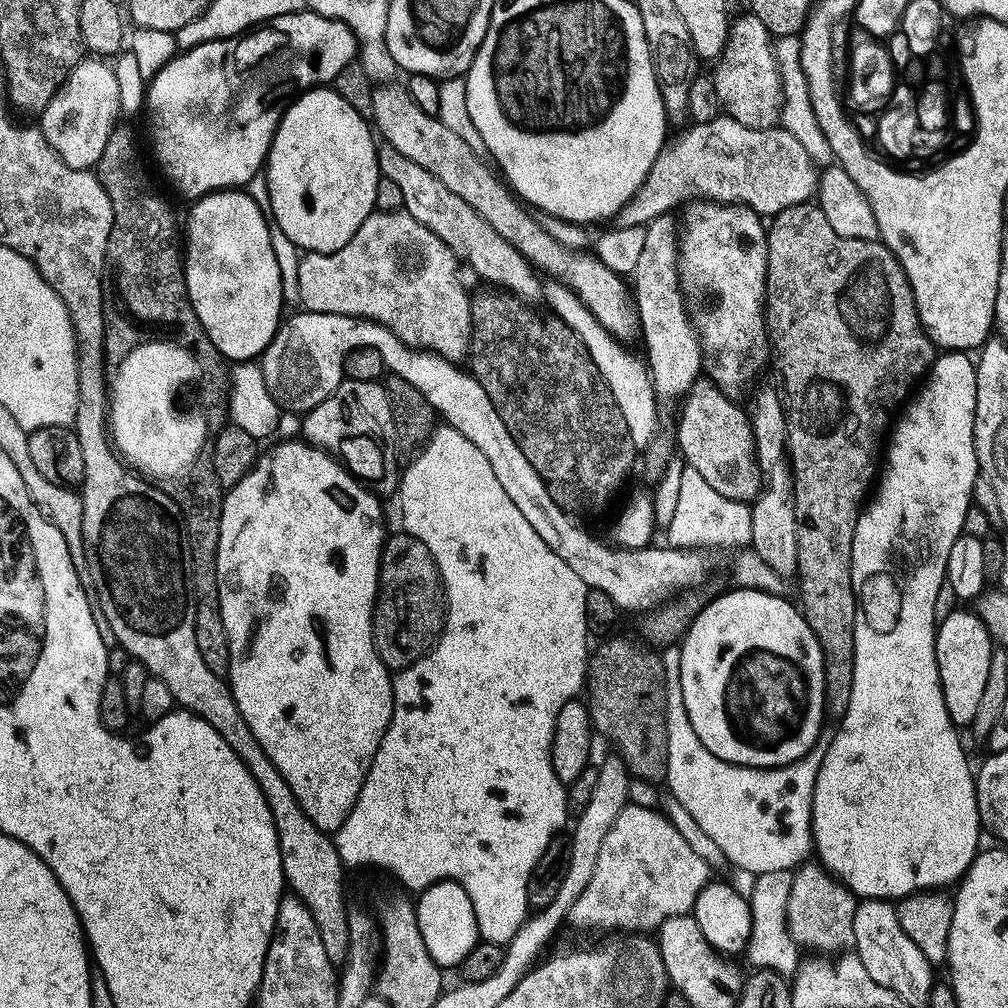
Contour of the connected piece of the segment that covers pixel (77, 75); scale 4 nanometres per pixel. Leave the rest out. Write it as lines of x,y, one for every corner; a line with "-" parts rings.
84,58
64,79
64,85
39,113
38,127
50,146
71,168
91,169
102,158
120,112
120,80
111,63
100,58

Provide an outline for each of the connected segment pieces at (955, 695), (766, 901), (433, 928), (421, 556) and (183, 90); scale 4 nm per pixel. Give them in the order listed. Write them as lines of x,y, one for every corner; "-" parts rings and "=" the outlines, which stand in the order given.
975,611
952,612
939,621
936,630
936,661
940,671
942,698
946,702
946,714
957,729
963,730
974,720
981,695
989,677
994,641
=
772,870
759,872
753,877
747,901
751,910
751,934
745,946
744,958
758,970
772,971
785,978
796,975
800,965
799,947
792,942
785,922
786,902
793,886
793,871
=
440,880
419,893
414,903
418,930
422,934
422,942
426,942
426,950
430,950
430,958
434,958
434,962
440,965
441,969
455,969
462,962
462,958
466,958
466,954
474,950
474,946
480,940
470,894
462,890
457,880
=
397,530
384,541
380,555
380,584
376,588
376,608
372,612
372,637
376,643
376,652
389,670
410,667
415,660
422,658
435,644
444,629
444,583
440,580
440,571
434,562
434,554
426,550
426,542
418,542
409,532
=
305,8
300,12
291,12
286,15
275,16
274,19
259,25
252,31
237,37
228,37
225,40
211,40
200,43
196,47
181,51
175,55
164,67
149,81
148,110
152,124
152,142
154,154
171,182
188,198
197,200
207,196
209,192
227,191
245,187
263,169
267,161
269,146
272,144
273,135
279,128
283,110
289,100
301,92
311,88
324,86
335,81
338,74
346,65
353,63
358,54
358,45
353,32
340,20
332,20
324,15
318,15
311,9

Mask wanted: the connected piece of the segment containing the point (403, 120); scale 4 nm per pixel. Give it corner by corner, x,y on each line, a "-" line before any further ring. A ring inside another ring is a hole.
396,82
381,84
372,93
374,106
371,119
383,143
398,150
398,154
406,154
410,162
418,162
422,170
430,170
430,174
434,174
434,178
438,178
442,186
454,190
454,194
458,194
462,202
474,206
474,210
482,214
482,218
486,218
486,222
490,222
490,226
506,242
510,242
514,250
521,252
533,268
545,277
552,276
548,278
571,290
610,335
621,342
628,342
632,335
635,337
638,332
638,317
633,293
629,285
628,288
624,285
625,277
610,270
591,251
575,252
574,249
559,244
531,216
533,213
513,195
508,184
491,167
488,169
484,165
485,157
481,153
470,150
470,146
466,146
466,142
458,138
458,134
451,132
440,121
439,116
431,116
426,114
426,110
418,110
418,102
410,98
407,87
400,85
399,88
398,85

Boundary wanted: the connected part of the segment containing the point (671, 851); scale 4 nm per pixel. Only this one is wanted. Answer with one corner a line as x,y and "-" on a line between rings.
627,803
614,818
606,838
602,838
594,874
590,874
586,890
578,894
578,902
570,906
567,923
604,932
600,934
613,930
624,934
651,933
651,928
659,929
666,918
691,913
697,894
710,881
707,862
691,849
665,815
651,812
643,803

